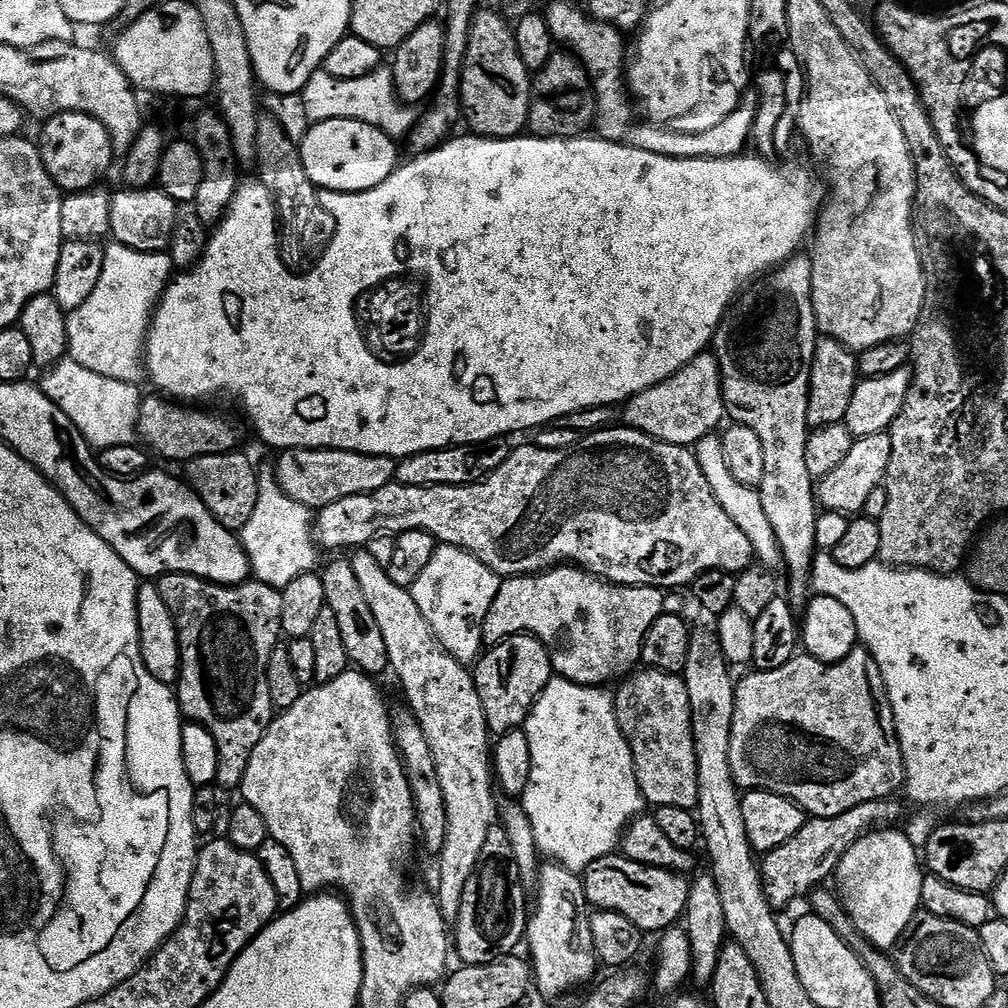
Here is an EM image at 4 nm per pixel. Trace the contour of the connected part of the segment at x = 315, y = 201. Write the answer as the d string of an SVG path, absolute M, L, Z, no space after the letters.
M264 114L258 122L258 146L255 167L260 168L259 183L270 190L276 201L276 218L280 233L280 254L293 270L311 270L322 257L336 233L336 218L326 210L315 182L302 166L298 144L287 136L275 117Z

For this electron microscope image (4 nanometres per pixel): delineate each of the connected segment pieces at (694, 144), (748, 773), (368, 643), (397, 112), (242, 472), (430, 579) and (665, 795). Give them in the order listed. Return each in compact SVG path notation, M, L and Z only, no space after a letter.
M750 88L745 92L735 110L726 119L723 119L718 126L714 126L712 130L686 135L684 132L670 131L650 122L643 122L644 124L633 122L627 128L622 142L630 146L631 149L647 150L651 153L680 159L732 159L733 156L741 155L745 149L743 148L745 144L747 146L749 143L759 104L759 91Z
M856 647L850 655L839 660L837 664L824 664L821 660L816 660L807 654L797 654L790 662L786 662L786 666L782 666L778 670L766 670L765 672L752 670L749 672L749 676L744 681L739 681L736 684L736 709L734 710L732 745L730 746L732 777L741 789L773 792L779 796L785 796L787 800L793 800L797 806L803 808L809 817L825 820L834 818L838 814L846 814L846 810L854 810L854 806L862 806L866 802L895 797L897 795L895 792L899 788L901 791L905 787L902 746L898 742L894 714L888 701L888 691L882 682L878 662L874 662L874 658L869 654L867 648Z
M351 559L332 560L326 564L323 565L324 572L322 568L320 576L324 587L324 602L330 610L334 610L338 618L338 629L341 631L349 661L365 674L377 674L383 668L387 669L389 662L386 638L382 638L382 629L378 627L370 606L366 606L366 598L362 594L362 586L358 584L358 574L354 574Z
M381 66L366 78L339 80L324 71L316 72L310 82L306 82L302 93L309 121L357 120L366 122L393 138L407 137L415 127L418 116L413 109L396 97L396 83L387 67Z
M233 450L231 452L219 452L218 454L210 454L209 456L199 456L196 460L187 461L188 476L187 483L193 492L200 497L200 500L208 507L210 514L214 514L214 518L218 518L218 522L224 528L229 530L239 530L246 526L246 522L250 522L250 518L254 518L258 514L260 507L260 476L256 468L252 465L252 460L248 456L243 456L243 451Z
M440 544L426 570L418 574L410 589L418 610L430 622L438 642L452 657L461 662L480 659L484 643L486 614L500 590L501 577L491 572L476 556L449 544Z
M645 667L644 672L640 671L633 671L619 685L620 693L617 691L614 696L620 729L628 739L632 757L636 762L638 784L649 805L656 808L678 806L695 809L700 803L700 770L696 765L696 739L692 736L692 707L683 675L649 667Z

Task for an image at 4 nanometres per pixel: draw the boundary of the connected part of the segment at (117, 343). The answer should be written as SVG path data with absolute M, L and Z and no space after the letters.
M109 243L104 249L102 278L94 286L94 297L112 296L112 300L87 300L78 310L67 313L68 356L102 378L139 385L146 376L146 345L158 307L155 299L140 300L140 296L163 294L173 276L171 255L139 252L124 244Z

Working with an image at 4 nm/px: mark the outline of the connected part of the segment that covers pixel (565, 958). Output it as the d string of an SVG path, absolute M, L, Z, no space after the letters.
M548 862L540 869L540 879L538 881L538 889L540 893L537 894L536 900L534 896L534 911L531 913L528 922L528 935L526 937L526 948L532 951L530 955L530 963L534 969L534 984L544 996L564 996L567 992L572 992L575 988L580 988L592 975L595 974L596 968L598 969L598 961L596 959L596 951L594 950L594 930L592 929L592 918L590 915L590 905L588 903L588 897L584 895L584 881L577 873L572 872L568 868L564 868L562 865L555 862Z

